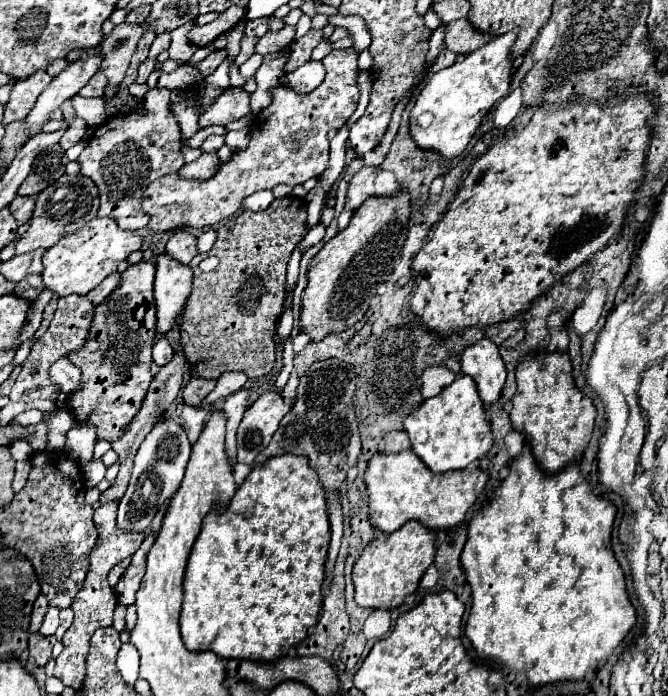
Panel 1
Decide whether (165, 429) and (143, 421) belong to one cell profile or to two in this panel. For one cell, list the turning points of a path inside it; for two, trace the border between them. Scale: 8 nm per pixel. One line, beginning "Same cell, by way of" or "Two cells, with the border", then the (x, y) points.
Two cells, with the border (122, 498), (127, 490), (133, 472), (134, 460), (142, 442), (150, 433), (150, 430), (159, 422), (159, 419), (166, 415)

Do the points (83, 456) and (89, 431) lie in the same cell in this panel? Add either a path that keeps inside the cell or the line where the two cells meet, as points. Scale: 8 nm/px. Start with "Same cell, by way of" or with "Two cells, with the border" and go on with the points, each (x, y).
Same cell, by way of (84, 444)

